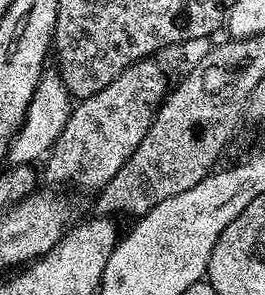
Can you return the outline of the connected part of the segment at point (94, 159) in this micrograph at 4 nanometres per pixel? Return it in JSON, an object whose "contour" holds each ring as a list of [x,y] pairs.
{"contour":[[[141,60],[135,62],[133,66],[123,70],[121,74],[102,92],[98,92],[89,98],[81,98],[71,107],[71,114],[66,120],[65,127],[62,128],[61,134],[51,146],[51,150],[46,155],[44,170],[42,166],[42,178],[49,182],[49,187],[60,188],[56,186],[81,186],[84,190],[99,191],[130,160],[130,152],[142,144],[142,136],[150,128],[152,119],[158,109],[158,103],[165,97],[166,86],[164,90],[164,78],[160,75],[160,70],[155,66],[155,61]]]}

